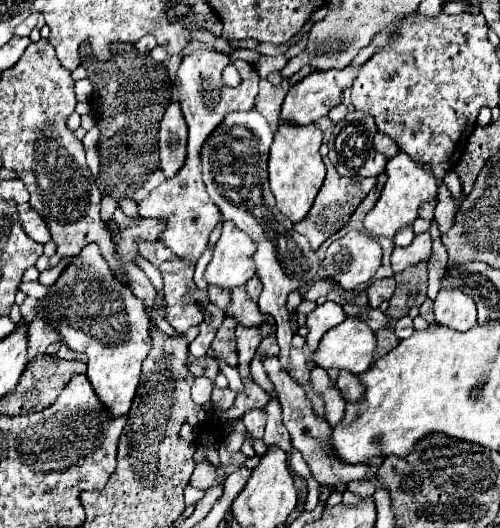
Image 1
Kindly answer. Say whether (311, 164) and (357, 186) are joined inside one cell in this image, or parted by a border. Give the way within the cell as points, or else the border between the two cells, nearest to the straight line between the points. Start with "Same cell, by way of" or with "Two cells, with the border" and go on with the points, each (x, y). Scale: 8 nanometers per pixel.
Two cells, with the border (294, 223), (301, 222), (303, 218), (307, 217), (325, 181), (326, 166), (322, 158)

